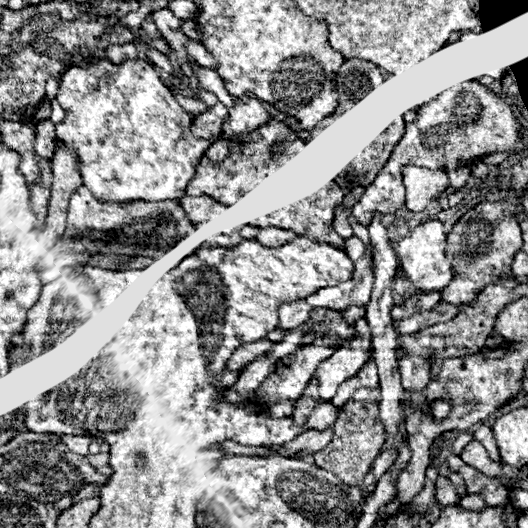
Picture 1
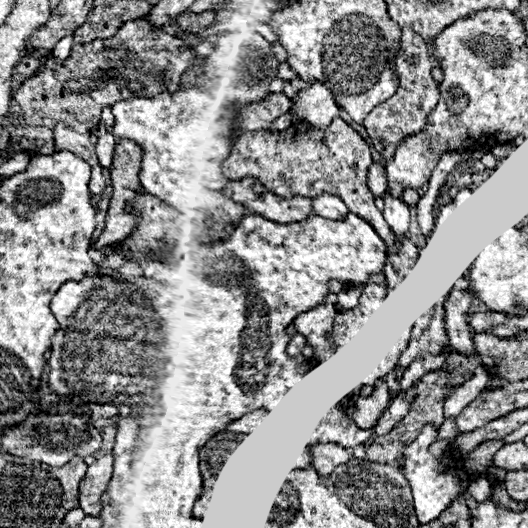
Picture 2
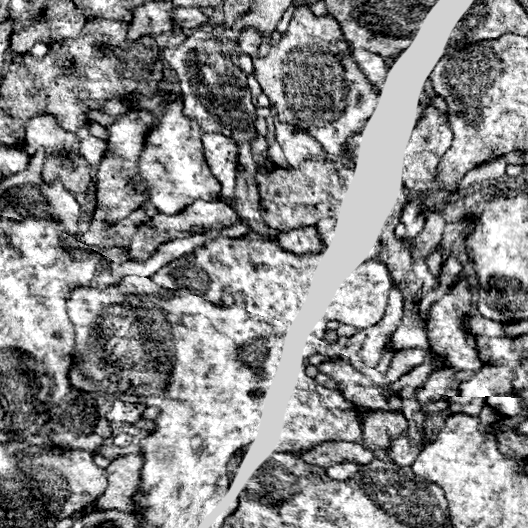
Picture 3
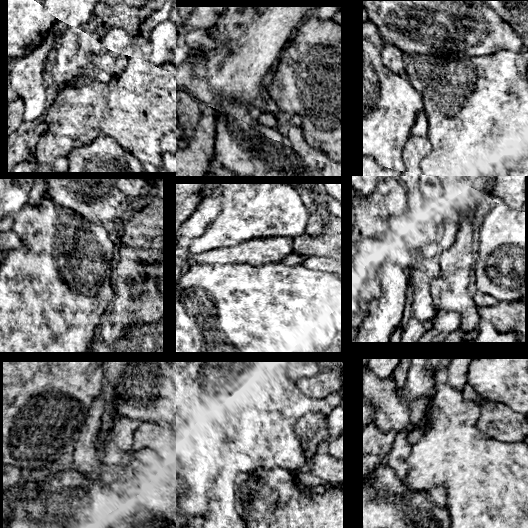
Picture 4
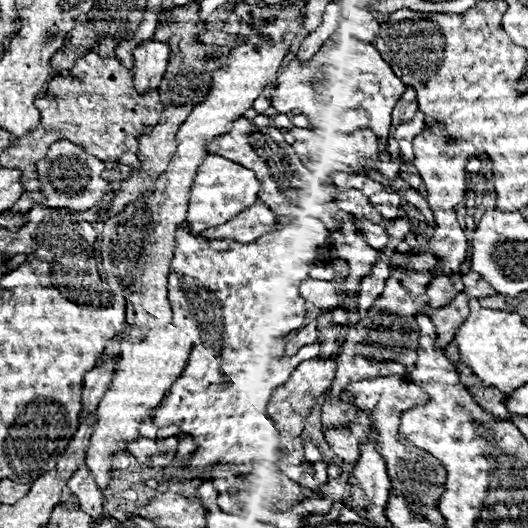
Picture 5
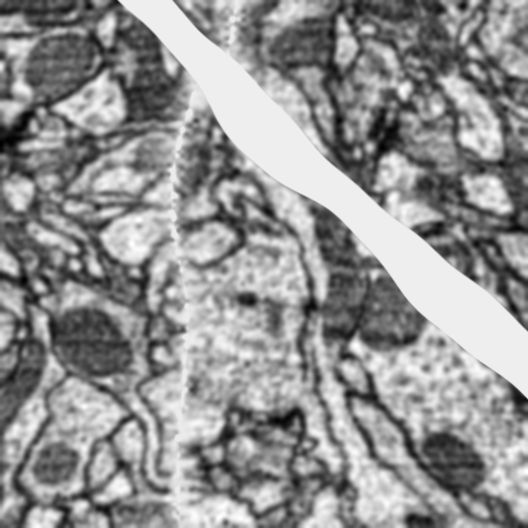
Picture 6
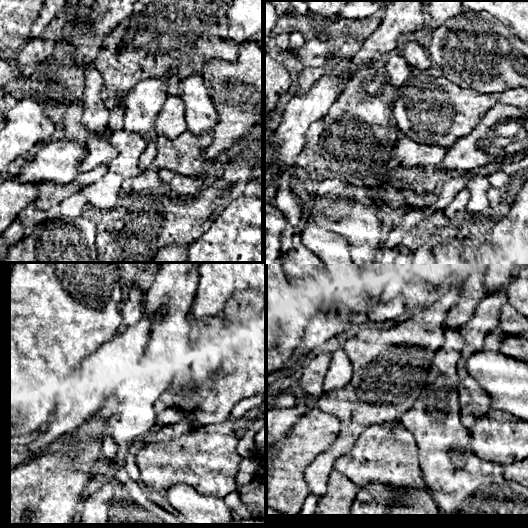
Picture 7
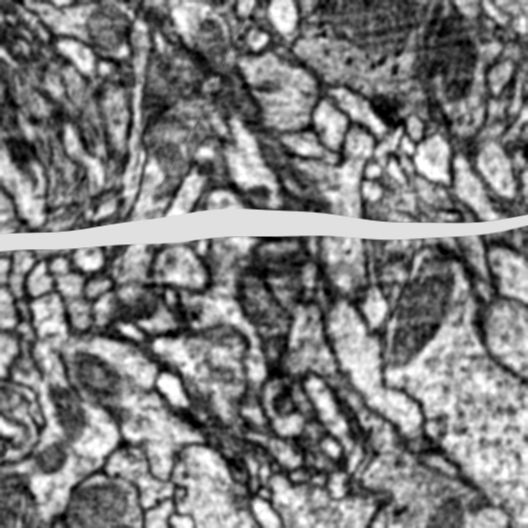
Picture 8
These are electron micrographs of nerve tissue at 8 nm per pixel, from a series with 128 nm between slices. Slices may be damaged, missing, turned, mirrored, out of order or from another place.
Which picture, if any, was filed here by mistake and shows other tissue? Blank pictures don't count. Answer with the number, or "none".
none

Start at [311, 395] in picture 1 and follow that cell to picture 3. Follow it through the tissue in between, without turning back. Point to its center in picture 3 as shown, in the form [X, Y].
[380, 427]

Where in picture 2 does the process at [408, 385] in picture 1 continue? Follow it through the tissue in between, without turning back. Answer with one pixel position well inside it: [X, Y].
[460, 340]

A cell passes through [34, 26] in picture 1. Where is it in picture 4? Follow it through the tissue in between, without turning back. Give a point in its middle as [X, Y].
[148, 110]

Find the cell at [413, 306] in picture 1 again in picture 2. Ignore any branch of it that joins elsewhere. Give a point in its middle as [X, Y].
[481, 322]

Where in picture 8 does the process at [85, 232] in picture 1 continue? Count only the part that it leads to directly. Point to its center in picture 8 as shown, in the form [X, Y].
[178, 269]

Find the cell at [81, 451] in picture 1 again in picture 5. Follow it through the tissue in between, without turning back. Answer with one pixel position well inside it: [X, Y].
[152, 453]

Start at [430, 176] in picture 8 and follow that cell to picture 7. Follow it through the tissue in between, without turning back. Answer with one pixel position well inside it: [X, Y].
[59, 162]

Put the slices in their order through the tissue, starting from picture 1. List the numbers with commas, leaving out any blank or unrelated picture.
1, 2, 3, 4, 5, 6, 7, 8

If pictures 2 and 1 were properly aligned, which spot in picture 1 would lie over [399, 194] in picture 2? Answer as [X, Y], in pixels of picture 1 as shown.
[374, 231]

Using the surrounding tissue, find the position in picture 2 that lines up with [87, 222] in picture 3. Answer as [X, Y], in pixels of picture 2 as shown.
[106, 227]

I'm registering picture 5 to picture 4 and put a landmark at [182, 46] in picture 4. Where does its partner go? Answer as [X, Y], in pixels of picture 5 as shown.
[179, 43]

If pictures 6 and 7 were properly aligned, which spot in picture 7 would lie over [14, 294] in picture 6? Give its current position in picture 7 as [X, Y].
[467, 335]

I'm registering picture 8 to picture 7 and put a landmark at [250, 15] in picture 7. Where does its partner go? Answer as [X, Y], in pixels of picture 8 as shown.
[289, 3]

